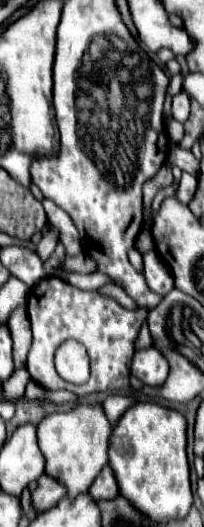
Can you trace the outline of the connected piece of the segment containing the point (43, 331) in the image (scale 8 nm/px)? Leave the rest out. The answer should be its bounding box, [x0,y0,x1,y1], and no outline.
[27,276,147,396]

